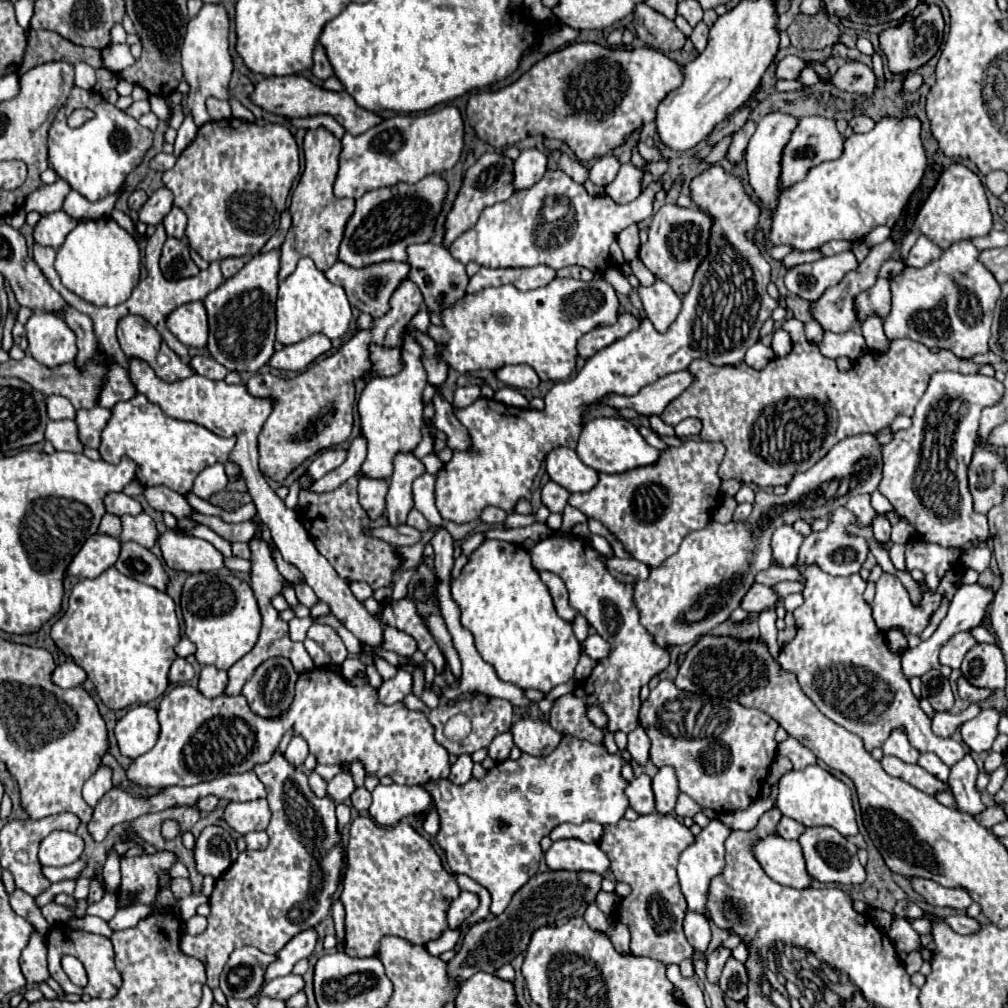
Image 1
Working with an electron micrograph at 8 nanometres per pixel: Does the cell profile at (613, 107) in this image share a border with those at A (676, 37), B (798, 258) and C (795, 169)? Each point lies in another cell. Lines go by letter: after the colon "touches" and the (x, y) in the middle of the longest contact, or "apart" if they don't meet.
A: touches (655, 49)
B: apart
C: apart

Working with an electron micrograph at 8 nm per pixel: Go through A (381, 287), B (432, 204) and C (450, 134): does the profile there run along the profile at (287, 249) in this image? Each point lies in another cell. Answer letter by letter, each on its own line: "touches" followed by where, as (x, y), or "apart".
A: touches (332, 264)
B: touches (344, 229)
C: touches (336, 176)

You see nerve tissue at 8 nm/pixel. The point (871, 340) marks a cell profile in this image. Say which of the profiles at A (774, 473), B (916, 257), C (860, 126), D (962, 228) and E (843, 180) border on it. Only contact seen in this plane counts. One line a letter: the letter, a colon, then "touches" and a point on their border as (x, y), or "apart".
A: touches (880, 352)
B: apart
C: apart
D: apart
E: apart

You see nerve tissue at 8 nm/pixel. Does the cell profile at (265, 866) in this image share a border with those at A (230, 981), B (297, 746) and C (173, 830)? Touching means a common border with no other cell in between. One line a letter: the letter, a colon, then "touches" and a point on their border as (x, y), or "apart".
A: touches (234, 950)
B: touches (290, 762)
C: apart

